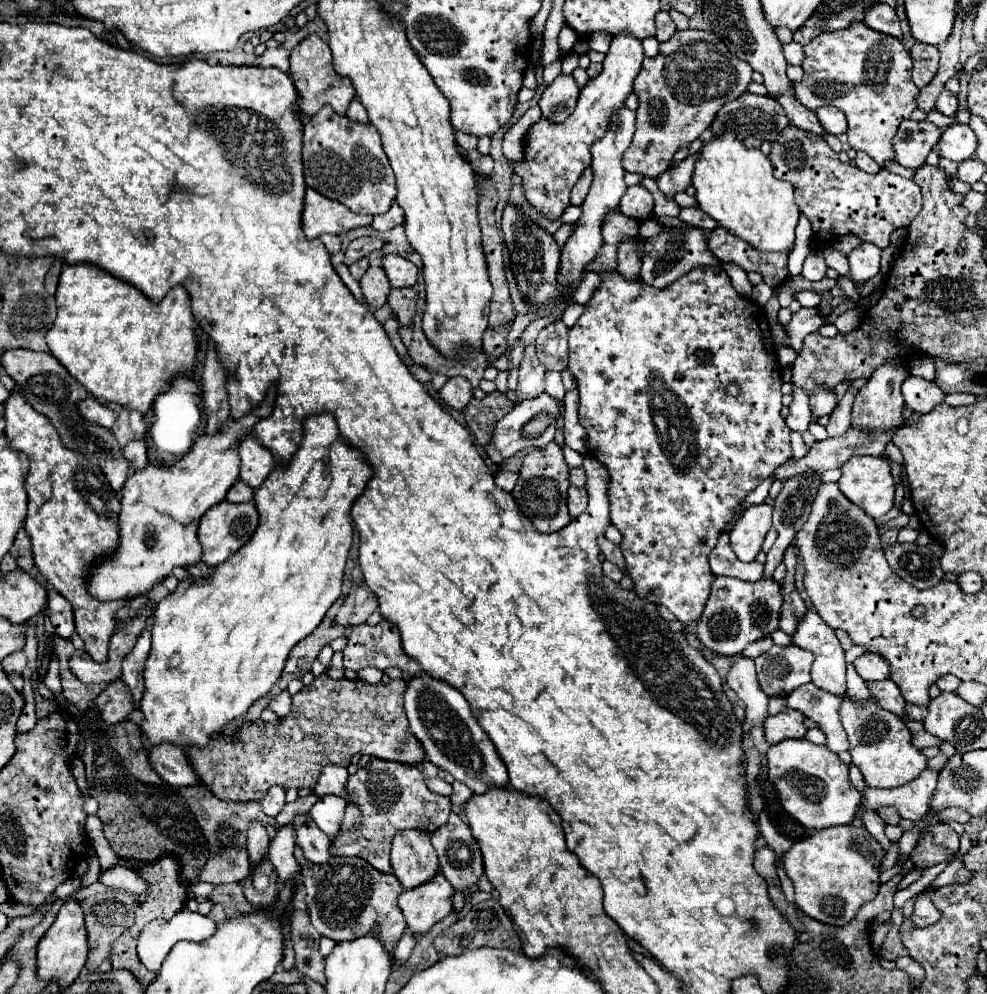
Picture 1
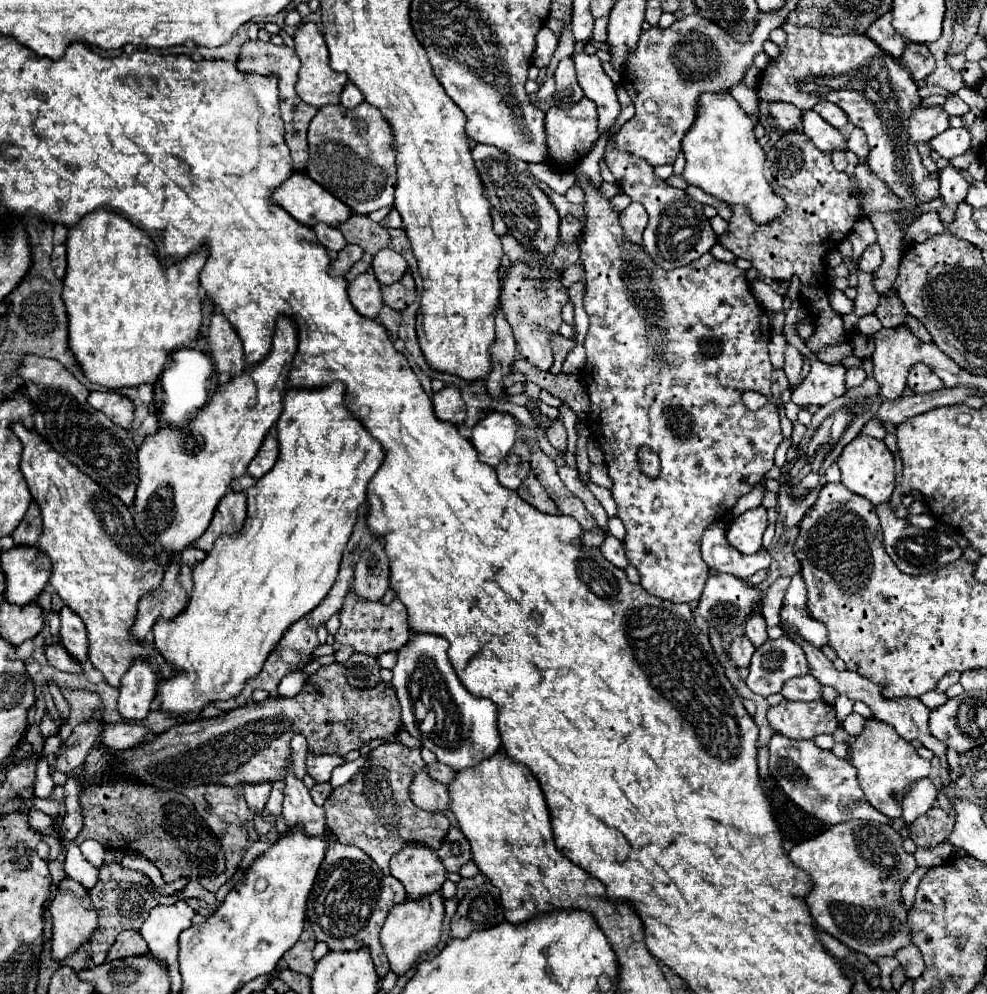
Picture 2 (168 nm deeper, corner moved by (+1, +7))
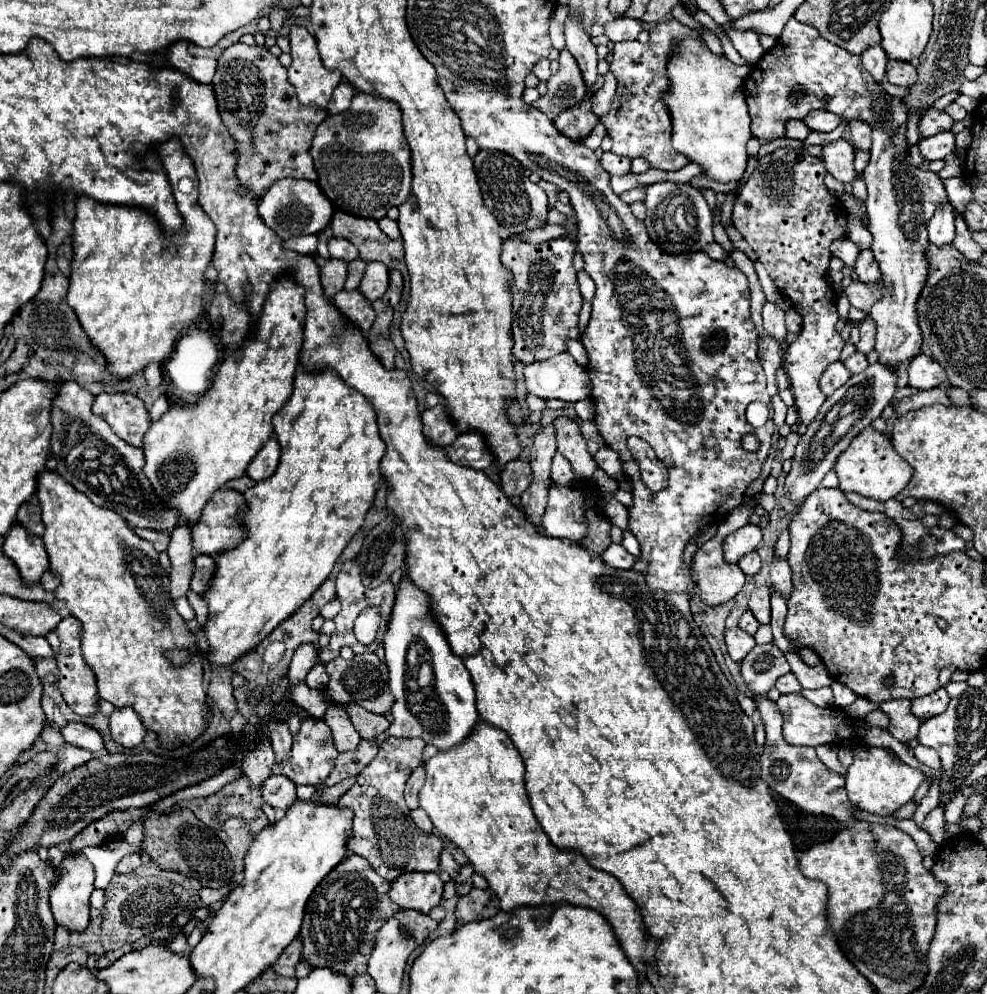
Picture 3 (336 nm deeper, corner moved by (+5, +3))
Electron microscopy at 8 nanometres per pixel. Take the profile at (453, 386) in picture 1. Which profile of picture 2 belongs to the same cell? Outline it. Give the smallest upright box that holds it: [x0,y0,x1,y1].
[432,386,466,426]

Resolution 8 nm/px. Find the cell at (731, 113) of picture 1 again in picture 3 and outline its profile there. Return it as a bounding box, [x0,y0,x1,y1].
[786,120,808,140]

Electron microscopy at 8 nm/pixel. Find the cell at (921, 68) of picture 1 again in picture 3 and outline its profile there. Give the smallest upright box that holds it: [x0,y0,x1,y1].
[886,60,918,86]

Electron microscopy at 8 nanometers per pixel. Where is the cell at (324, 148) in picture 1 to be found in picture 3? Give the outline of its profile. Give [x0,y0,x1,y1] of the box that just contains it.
[310,92,410,220]

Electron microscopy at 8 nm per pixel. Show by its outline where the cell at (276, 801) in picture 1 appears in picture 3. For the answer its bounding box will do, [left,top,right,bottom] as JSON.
[262,774,296,812]

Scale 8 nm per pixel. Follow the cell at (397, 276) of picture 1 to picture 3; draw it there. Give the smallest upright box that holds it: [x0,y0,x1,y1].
[358,262,390,302]

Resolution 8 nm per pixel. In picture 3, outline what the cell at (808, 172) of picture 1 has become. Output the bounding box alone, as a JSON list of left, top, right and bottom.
[732,148,848,424]

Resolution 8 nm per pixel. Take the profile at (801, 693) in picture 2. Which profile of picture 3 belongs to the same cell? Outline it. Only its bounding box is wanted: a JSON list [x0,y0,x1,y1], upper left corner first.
[776,672,802,694]

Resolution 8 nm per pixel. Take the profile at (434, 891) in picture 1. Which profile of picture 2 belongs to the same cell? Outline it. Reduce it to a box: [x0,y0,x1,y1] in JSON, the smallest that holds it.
[380,894,444,976]

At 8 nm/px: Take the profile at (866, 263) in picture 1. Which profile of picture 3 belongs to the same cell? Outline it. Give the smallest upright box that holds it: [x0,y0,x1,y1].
[854,250,880,282]

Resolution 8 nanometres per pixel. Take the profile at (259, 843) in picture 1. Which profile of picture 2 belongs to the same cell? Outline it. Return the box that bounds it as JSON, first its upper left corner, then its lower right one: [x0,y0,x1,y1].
[244,782,272,812]

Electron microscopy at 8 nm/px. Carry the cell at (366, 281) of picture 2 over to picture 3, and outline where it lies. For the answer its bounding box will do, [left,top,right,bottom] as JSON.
[332,290,376,332]

